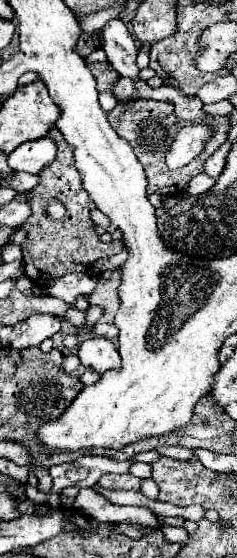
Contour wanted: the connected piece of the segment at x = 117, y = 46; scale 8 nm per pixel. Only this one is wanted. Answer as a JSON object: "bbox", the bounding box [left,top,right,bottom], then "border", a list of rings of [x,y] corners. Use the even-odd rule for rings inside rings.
{"bbox":[102,19,140,83],"border":[[[112,19],[110,23],[104,25],[102,29],[104,37],[104,51],[110,59],[110,65],[122,75],[132,79],[134,83],[140,79],[140,69],[136,65],[136,55],[138,47],[134,37],[128,33],[126,25],[122,19]]]}

